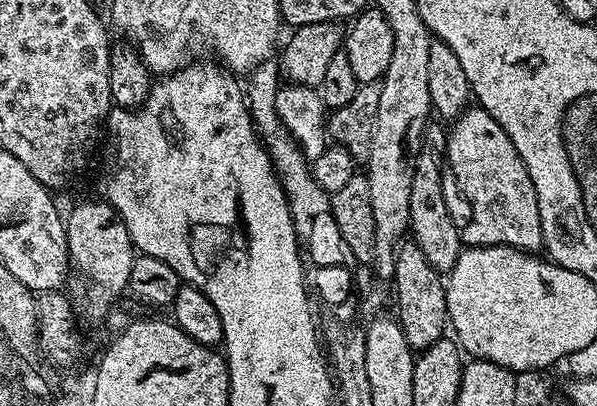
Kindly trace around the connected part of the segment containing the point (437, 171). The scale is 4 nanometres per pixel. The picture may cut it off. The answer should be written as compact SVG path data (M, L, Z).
M429 123L421 135L419 154L415 157L413 187L409 191L409 215L411 216L409 233L421 247L421 251L425 251L425 257L429 259L429 263L433 263L435 269L449 271L457 263L459 253L465 246L460 226L458 224L455 226L455 221L451 218L451 209L447 206L447 197L443 194L448 130L442 124L439 125Z

